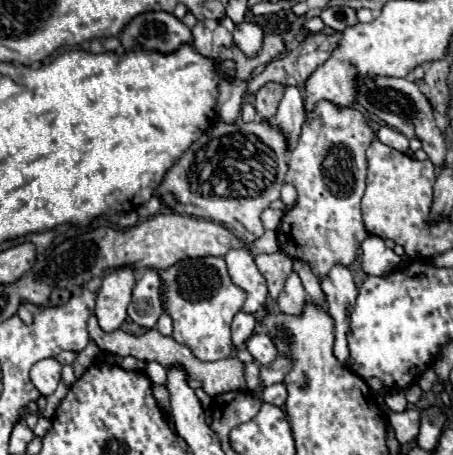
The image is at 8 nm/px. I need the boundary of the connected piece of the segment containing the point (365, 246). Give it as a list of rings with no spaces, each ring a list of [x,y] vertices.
[[[366,237],[362,243],[362,255],[360,255],[360,265],[366,275],[388,275],[396,267],[404,265],[410,257],[398,257],[392,249],[384,245],[380,237]]]

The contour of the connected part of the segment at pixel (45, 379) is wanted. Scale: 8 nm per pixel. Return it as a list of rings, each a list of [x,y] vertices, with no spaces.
[[[42,359],[30,369],[30,379],[40,395],[52,395],[60,383],[60,363],[56,359]]]

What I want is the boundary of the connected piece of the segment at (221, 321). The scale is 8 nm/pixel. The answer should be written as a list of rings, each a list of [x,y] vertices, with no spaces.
[[[222,257],[184,259],[162,273],[162,283],[168,285],[166,311],[174,321],[172,337],[188,345],[200,361],[218,361],[232,355],[230,323],[244,305],[244,291],[232,285]]]

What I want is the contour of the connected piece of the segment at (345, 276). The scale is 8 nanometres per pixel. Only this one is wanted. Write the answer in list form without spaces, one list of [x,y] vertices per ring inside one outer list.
[[[334,265],[326,277],[322,277],[322,291],[326,295],[328,313],[332,315],[336,323],[336,343],[334,343],[334,355],[336,359],[346,365],[348,363],[348,315],[356,301],[358,289],[354,283],[354,275],[346,265]]]

